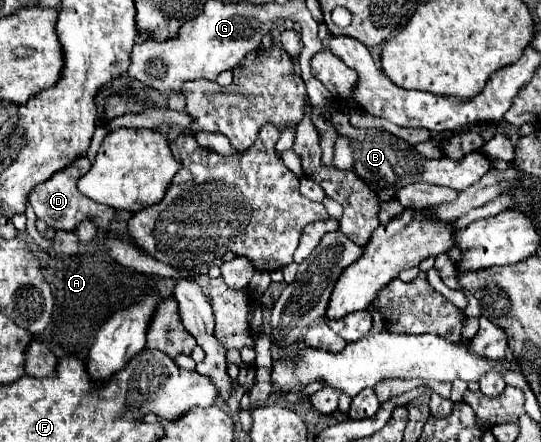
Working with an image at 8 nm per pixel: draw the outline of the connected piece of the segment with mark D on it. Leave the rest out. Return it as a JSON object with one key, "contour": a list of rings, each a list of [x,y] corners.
{"contour":[[[82,157],[78,159],[78,163],[74,163],[74,167],[68,167],[66,171],[60,171],[56,175],[52,175],[46,183],[38,185],[32,193],[30,193],[30,205],[34,207],[36,211],[36,217],[42,219],[48,227],[52,229],[62,229],[62,231],[74,231],[74,227],[80,223],[80,221],[92,221],[96,227],[106,227],[112,219],[114,219],[114,209],[108,207],[108,205],[102,205],[102,203],[96,203],[88,197],[84,197],[78,187],[76,187],[76,181],[90,169],[90,161],[88,157]]]}

